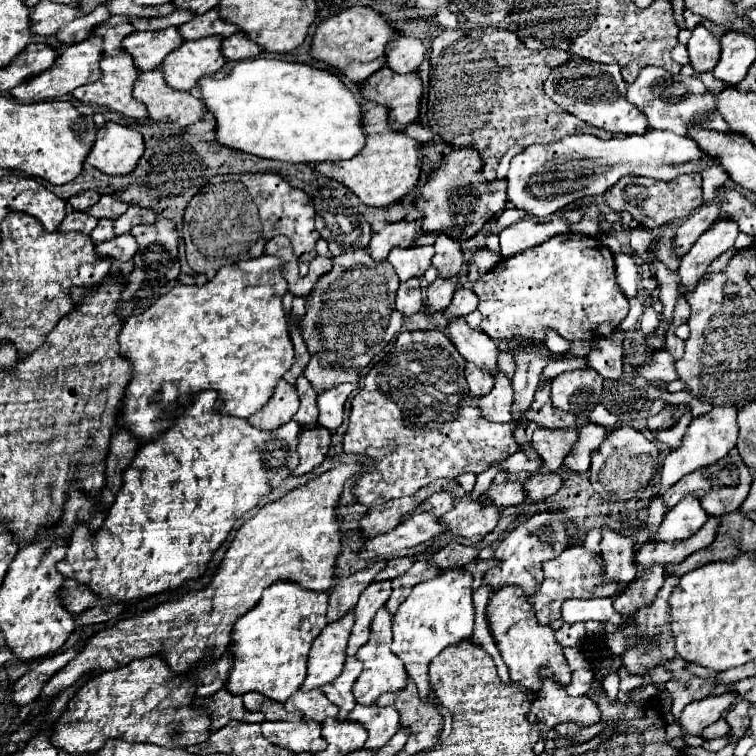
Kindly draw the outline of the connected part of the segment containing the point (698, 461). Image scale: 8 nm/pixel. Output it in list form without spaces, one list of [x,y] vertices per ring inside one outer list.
[[[718,406],[710,414],[694,418],[682,438],[682,446],[666,456],[664,466],[662,466],[662,480],[660,480],[656,494],[660,496],[662,492],[666,492],[682,476],[686,476],[698,468],[706,468],[710,464],[714,464],[718,458],[724,458],[736,446],[736,440],[738,440],[738,424],[736,424],[734,406]]]

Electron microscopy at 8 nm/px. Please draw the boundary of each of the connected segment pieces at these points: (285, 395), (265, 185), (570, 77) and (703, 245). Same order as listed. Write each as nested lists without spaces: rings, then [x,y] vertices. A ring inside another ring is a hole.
[[[280,380],[268,404],[260,412],[250,416],[248,422],[258,430],[274,430],[292,420],[294,414],[298,412],[298,406],[300,402],[296,388],[286,380]]]
[[[276,174],[214,176],[184,210],[182,238],[186,244],[186,260],[196,274],[206,274],[210,280],[222,266],[260,256],[270,238],[284,234],[296,250],[300,276],[306,276],[308,264],[316,256],[316,242],[320,240],[320,234],[314,228],[314,216],[316,208],[310,196],[292,188]],[[258,242],[260,252],[254,252],[254,244]]]
[[[574,56],[564,66],[552,70],[548,80],[544,82],[544,92],[566,112],[574,114],[582,122],[602,128],[606,132],[622,132],[622,134],[646,134],[648,120],[638,112],[634,104],[626,100],[626,82],[622,80],[618,64],[598,64],[586,58]]]
[[[718,220],[712,224],[710,230],[706,230],[700,240],[694,244],[694,248],[680,260],[678,276],[680,276],[680,290],[682,294],[696,288],[698,280],[704,276],[706,268],[716,260],[722,252],[734,246],[734,240],[738,236],[738,224],[732,220]]]

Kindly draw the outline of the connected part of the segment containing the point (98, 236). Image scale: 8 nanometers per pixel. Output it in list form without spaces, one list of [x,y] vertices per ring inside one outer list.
[[[108,218],[98,220],[98,226],[96,226],[94,232],[90,234],[90,240],[92,240],[94,244],[100,244],[100,242],[106,242],[106,240],[114,238],[112,228],[114,228],[114,220],[108,220]]]

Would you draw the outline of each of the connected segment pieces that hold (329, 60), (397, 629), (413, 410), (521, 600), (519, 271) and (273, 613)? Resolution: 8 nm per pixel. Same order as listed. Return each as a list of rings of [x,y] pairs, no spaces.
[[[354,6],[354,8],[342,10],[340,14],[324,20],[316,28],[316,34],[314,34],[314,40],[310,46],[310,54],[312,54],[312,58],[340,70],[352,82],[360,84],[366,78],[370,78],[374,72],[378,72],[380,68],[386,66],[384,48],[394,36],[396,36],[396,32],[384,16],[380,16],[372,8]]]
[[[448,570],[424,584],[412,588],[410,598],[398,608],[392,618],[394,642],[392,652],[402,660],[408,676],[418,688],[422,702],[430,700],[428,664],[444,648],[470,640],[474,628],[474,604],[472,604],[472,576],[466,570]]]
[[[418,330],[400,332],[392,350],[368,372],[362,392],[352,398],[350,422],[344,436],[344,452],[360,454],[372,464],[372,468],[364,470],[352,486],[352,494],[358,502],[376,506],[394,498],[414,496],[416,490],[428,486],[434,478],[458,478],[464,472],[480,474],[490,464],[500,462],[518,450],[512,436],[512,430],[518,424],[496,424],[482,418],[478,400],[464,396],[464,366],[466,360],[448,336],[438,330]]]
[[[506,586],[498,592],[494,592],[494,596],[488,602],[486,616],[488,616],[488,624],[490,624],[494,640],[498,640],[498,650],[502,654],[502,660],[508,666],[510,680],[514,684],[522,684],[524,688],[538,692],[542,688],[542,678],[538,674],[540,668],[550,668],[552,678],[556,682],[570,684],[572,672],[570,672],[568,662],[562,654],[562,646],[554,640],[554,630],[550,626],[540,626],[536,622],[534,608],[526,600],[526,596],[520,588]]]
[[[558,234],[544,244],[528,248],[516,256],[500,260],[490,272],[478,278],[472,286],[482,314],[480,330],[492,340],[520,340],[528,344],[544,344],[546,330],[558,332],[566,340],[598,340],[610,336],[628,314],[628,298],[616,284],[616,268],[612,252],[596,238],[584,234]]]
[[[276,582],[266,588],[260,604],[234,624],[234,636],[230,642],[234,668],[230,670],[230,680],[226,680],[224,688],[234,696],[252,690],[270,700],[286,702],[306,678],[308,652],[314,638],[326,626],[326,608],[326,592],[310,592],[294,582]]]

